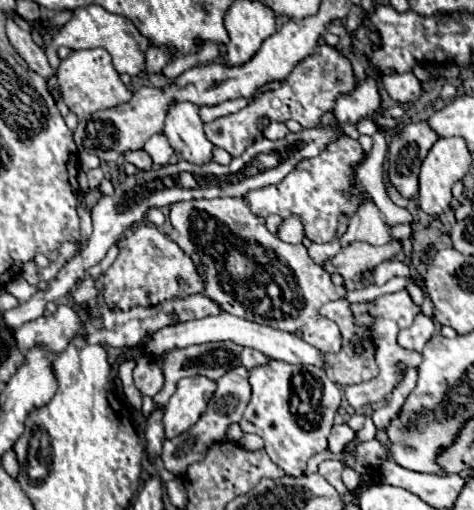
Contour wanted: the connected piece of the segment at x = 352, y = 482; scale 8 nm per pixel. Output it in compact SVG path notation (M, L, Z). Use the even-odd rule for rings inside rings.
M345 466L345 470L343 470L343 484L349 488L349 490L355 490L357 486L359 486L359 482L361 482L361 476L355 472L355 470L351 470L351 468L347 468Z

